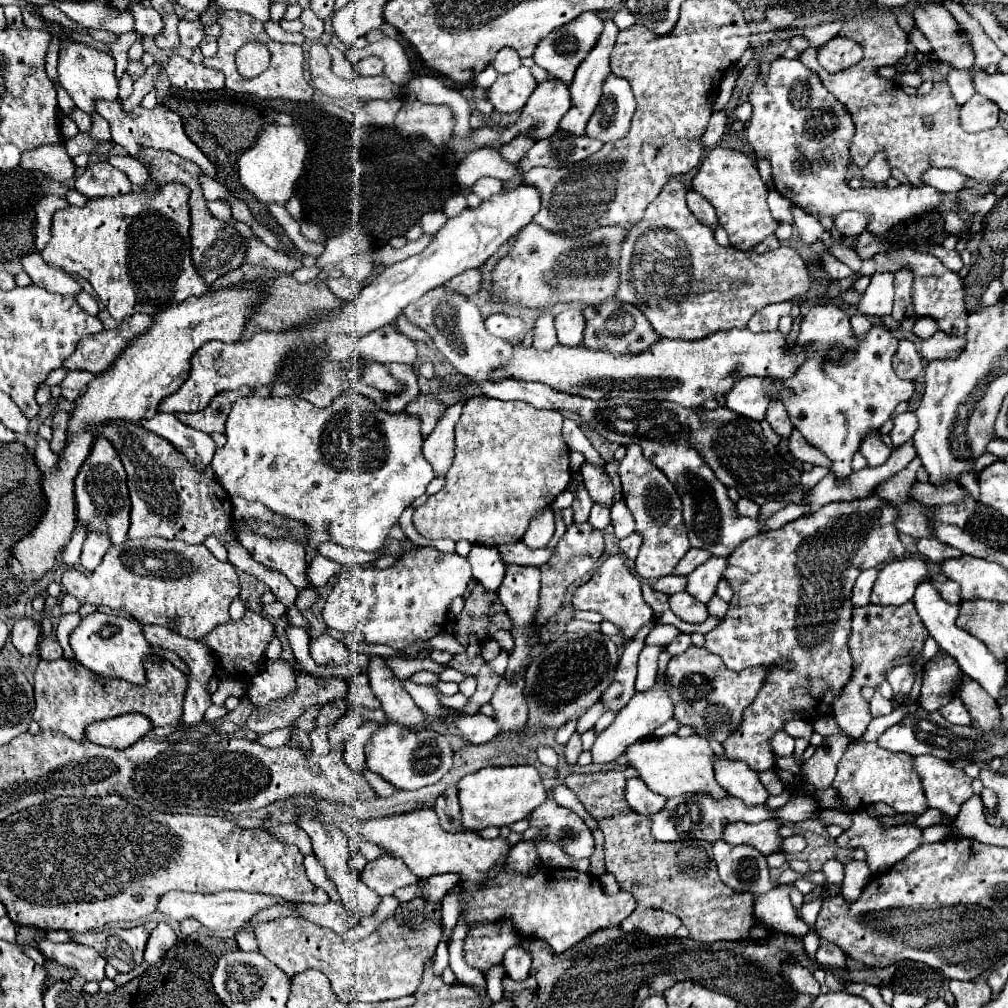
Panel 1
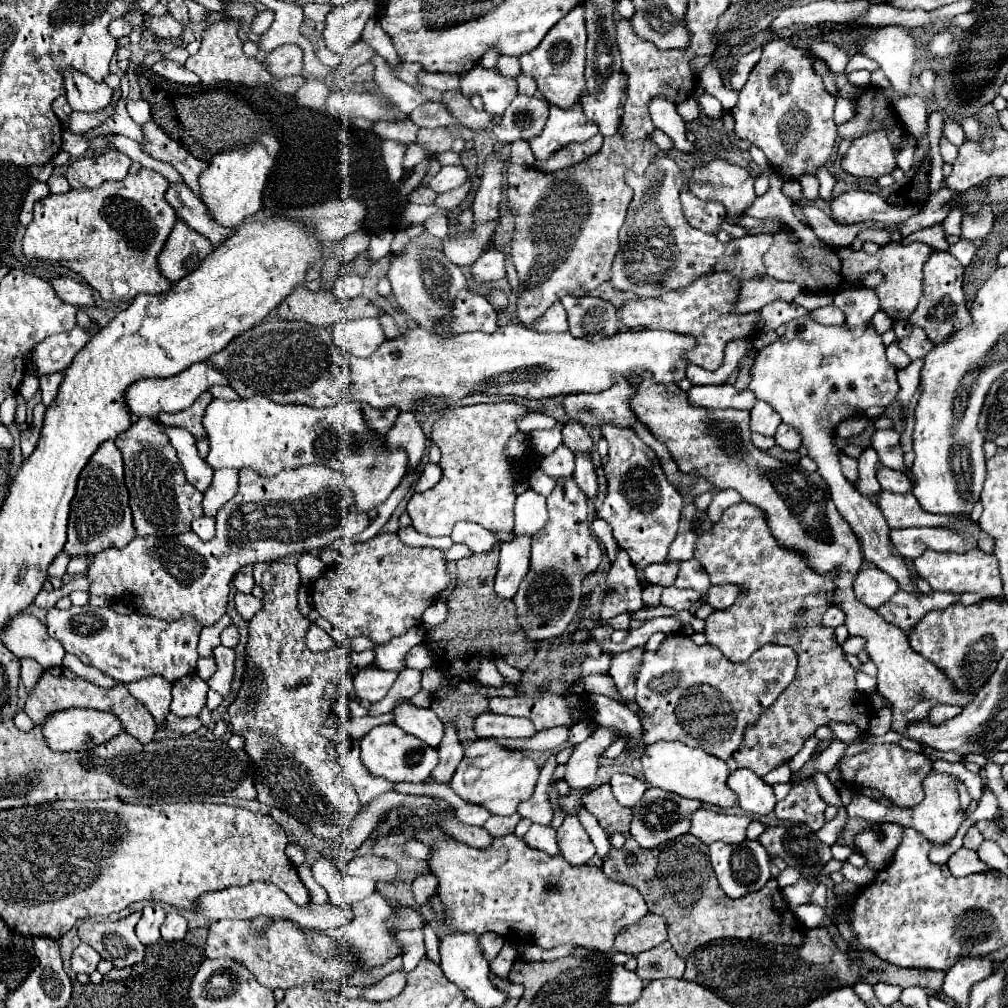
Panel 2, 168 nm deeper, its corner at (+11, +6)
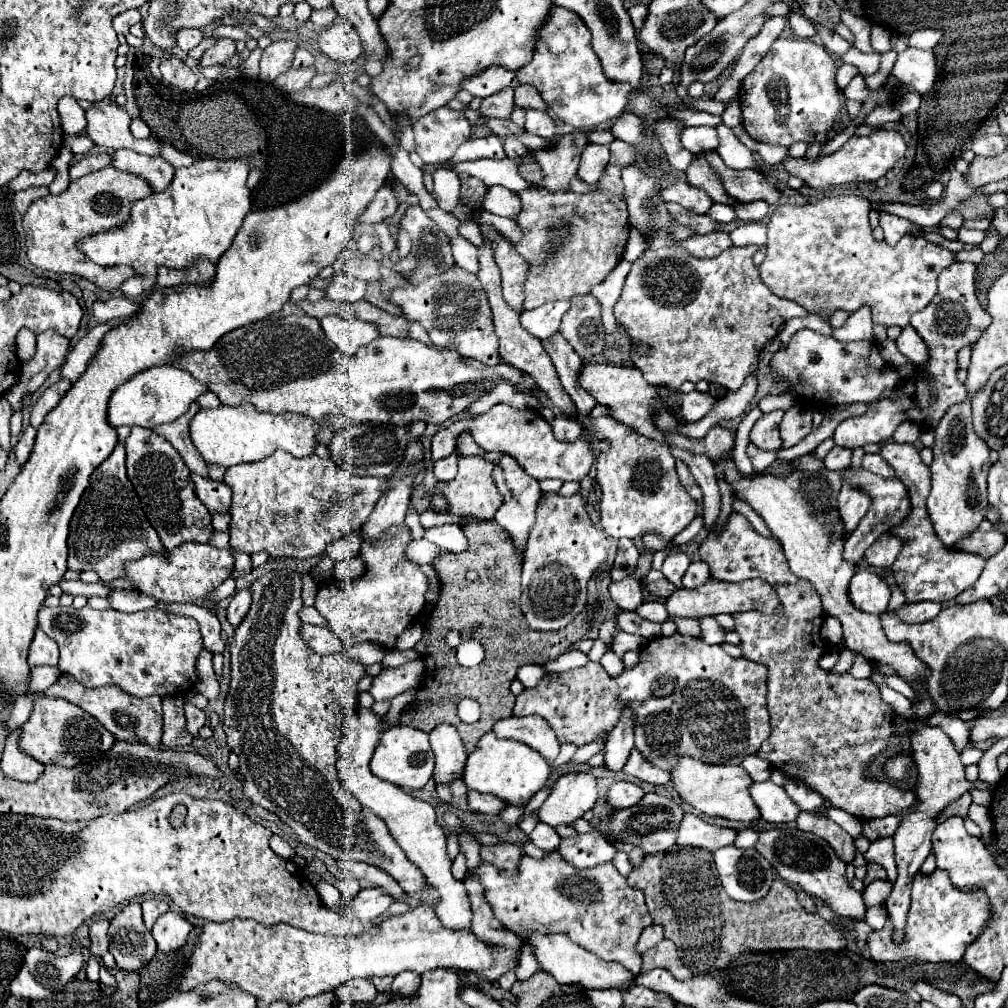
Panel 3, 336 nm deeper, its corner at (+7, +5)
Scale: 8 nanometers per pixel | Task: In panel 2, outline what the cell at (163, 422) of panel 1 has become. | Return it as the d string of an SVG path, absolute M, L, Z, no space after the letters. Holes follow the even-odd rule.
M160 427L160 431L164 431L164 435L168 437L168 441L172 443L172 447L178 453L178 459L182 463L182 469L186 473L188 483L192 483L198 491L206 491L210 481L212 481L212 467L200 457L198 447L196 447L196 439L192 439L192 435L186 429L176 429L176 427Z

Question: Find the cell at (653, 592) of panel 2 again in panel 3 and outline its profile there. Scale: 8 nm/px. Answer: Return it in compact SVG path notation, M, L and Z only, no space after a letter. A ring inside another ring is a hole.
M654 600L654 602L642 602L642 606L636 610L642 618L646 618L646 620L650 620L650 622L658 622L658 624L662 624L662 622L666 622L670 616L668 616L668 610L666 610L666 606L664 606L664 602L662 600Z

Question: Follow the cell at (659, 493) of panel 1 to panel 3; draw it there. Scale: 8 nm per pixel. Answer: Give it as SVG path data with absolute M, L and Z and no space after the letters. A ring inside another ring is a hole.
M610 416L592 420L592 434L608 440L608 452L598 456L596 472L602 486L600 502L600 526L608 536L636 540L644 534L658 534L672 540L680 534L696 516L696 502L680 484L676 474L676 460L664 442L652 442L628 426L616 422Z

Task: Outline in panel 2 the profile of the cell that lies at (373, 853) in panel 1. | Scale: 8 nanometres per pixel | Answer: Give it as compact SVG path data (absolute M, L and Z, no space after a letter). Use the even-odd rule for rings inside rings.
M414 839L412 841L406 841L402 845L402 851L404 851L404 855L414 857L414 859L428 859L428 853L430 853L430 849L426 845L422 845L422 843L414 841Z

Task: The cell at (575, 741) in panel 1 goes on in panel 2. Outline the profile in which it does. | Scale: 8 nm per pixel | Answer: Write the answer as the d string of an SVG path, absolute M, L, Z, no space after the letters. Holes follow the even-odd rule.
M550 755L548 761L544 763L542 771L540 771L536 793L528 801L520 803L520 809L518 809L520 817L526 817L526 819L530 819L532 823L538 823L538 825L550 825L552 805L548 801L548 785L552 785L552 773L554 773L556 765L558 765L556 755Z

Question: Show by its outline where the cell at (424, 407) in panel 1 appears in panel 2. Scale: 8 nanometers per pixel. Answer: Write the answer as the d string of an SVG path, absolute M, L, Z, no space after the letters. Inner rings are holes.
M400 413L394 427L388 431L386 435L388 445L392 447L404 447L408 451L408 459L410 459L410 467L416 467L424 455L424 431L420 427L420 423L416 421L414 413Z

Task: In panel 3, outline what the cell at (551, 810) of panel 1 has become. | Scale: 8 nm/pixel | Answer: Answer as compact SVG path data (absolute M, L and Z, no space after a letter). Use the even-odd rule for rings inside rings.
M588 832L576 834L574 838L564 838L558 852L568 864L576 868L592 868L604 862L612 862L616 848L600 832Z

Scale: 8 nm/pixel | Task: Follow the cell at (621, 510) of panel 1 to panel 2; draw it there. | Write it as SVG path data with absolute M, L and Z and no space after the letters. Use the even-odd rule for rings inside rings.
M596 517L594 521L592 521L592 531L596 533L596 537L604 543L604 547L606 547L606 553L608 553L608 557L610 557L610 561L614 561L614 555L616 555L616 541L614 541L614 537L612 537L612 529L608 529L608 523L606 521L600 521L600 517Z

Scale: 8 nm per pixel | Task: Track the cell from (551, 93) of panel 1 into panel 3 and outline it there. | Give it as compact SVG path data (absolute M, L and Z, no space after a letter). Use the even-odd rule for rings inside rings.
M526 110L526 126L524 128L528 134L536 134L542 138L554 138L556 136L554 120L540 110Z

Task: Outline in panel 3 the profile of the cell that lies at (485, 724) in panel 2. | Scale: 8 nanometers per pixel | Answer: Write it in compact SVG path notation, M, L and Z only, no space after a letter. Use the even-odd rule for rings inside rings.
M510 716L506 720L496 722L494 732L500 738L510 738L528 744L530 748L538 750L548 762L552 762L560 750L560 742L554 730L540 716L524 716L524 718Z

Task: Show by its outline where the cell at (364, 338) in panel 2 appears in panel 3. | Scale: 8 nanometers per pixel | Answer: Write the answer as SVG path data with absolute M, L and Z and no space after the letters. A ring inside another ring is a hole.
M336 314L320 318L320 326L328 340L332 340L342 354L356 354L360 346L378 338L374 324L364 320L348 320Z

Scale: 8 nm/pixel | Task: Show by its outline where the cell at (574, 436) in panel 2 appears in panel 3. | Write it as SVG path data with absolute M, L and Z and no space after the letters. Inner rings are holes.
M484 242L484 246L478 248L478 258L480 258L480 272L478 272L478 278L482 282L482 288L484 288L484 294L488 296L488 302L490 302L490 308L492 308L492 314L494 314L494 328L496 328L496 334L500 338L500 356L504 362L520 368L522 372L528 372L538 388L550 398L550 402L564 410L570 418L576 416L574 412L574 402L572 398L564 392L564 388L560 386L560 378L556 378L556 368L552 366L552 360L548 358L546 350L542 348L542 342L536 340L530 332L526 332L522 326L520 326L520 314L516 314L502 298L502 290L500 290L500 270L494 262L494 256L492 256L492 246L488 242Z

